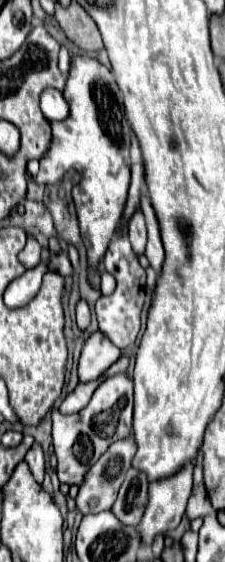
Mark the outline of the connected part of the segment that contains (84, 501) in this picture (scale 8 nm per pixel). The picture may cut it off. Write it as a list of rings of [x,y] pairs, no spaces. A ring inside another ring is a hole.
[[[130,438],[114,442],[104,456],[86,472],[80,492],[76,496],[76,508],[82,516],[110,510],[116,494],[124,482],[124,474],[130,470],[130,460],[136,452],[136,444]]]

